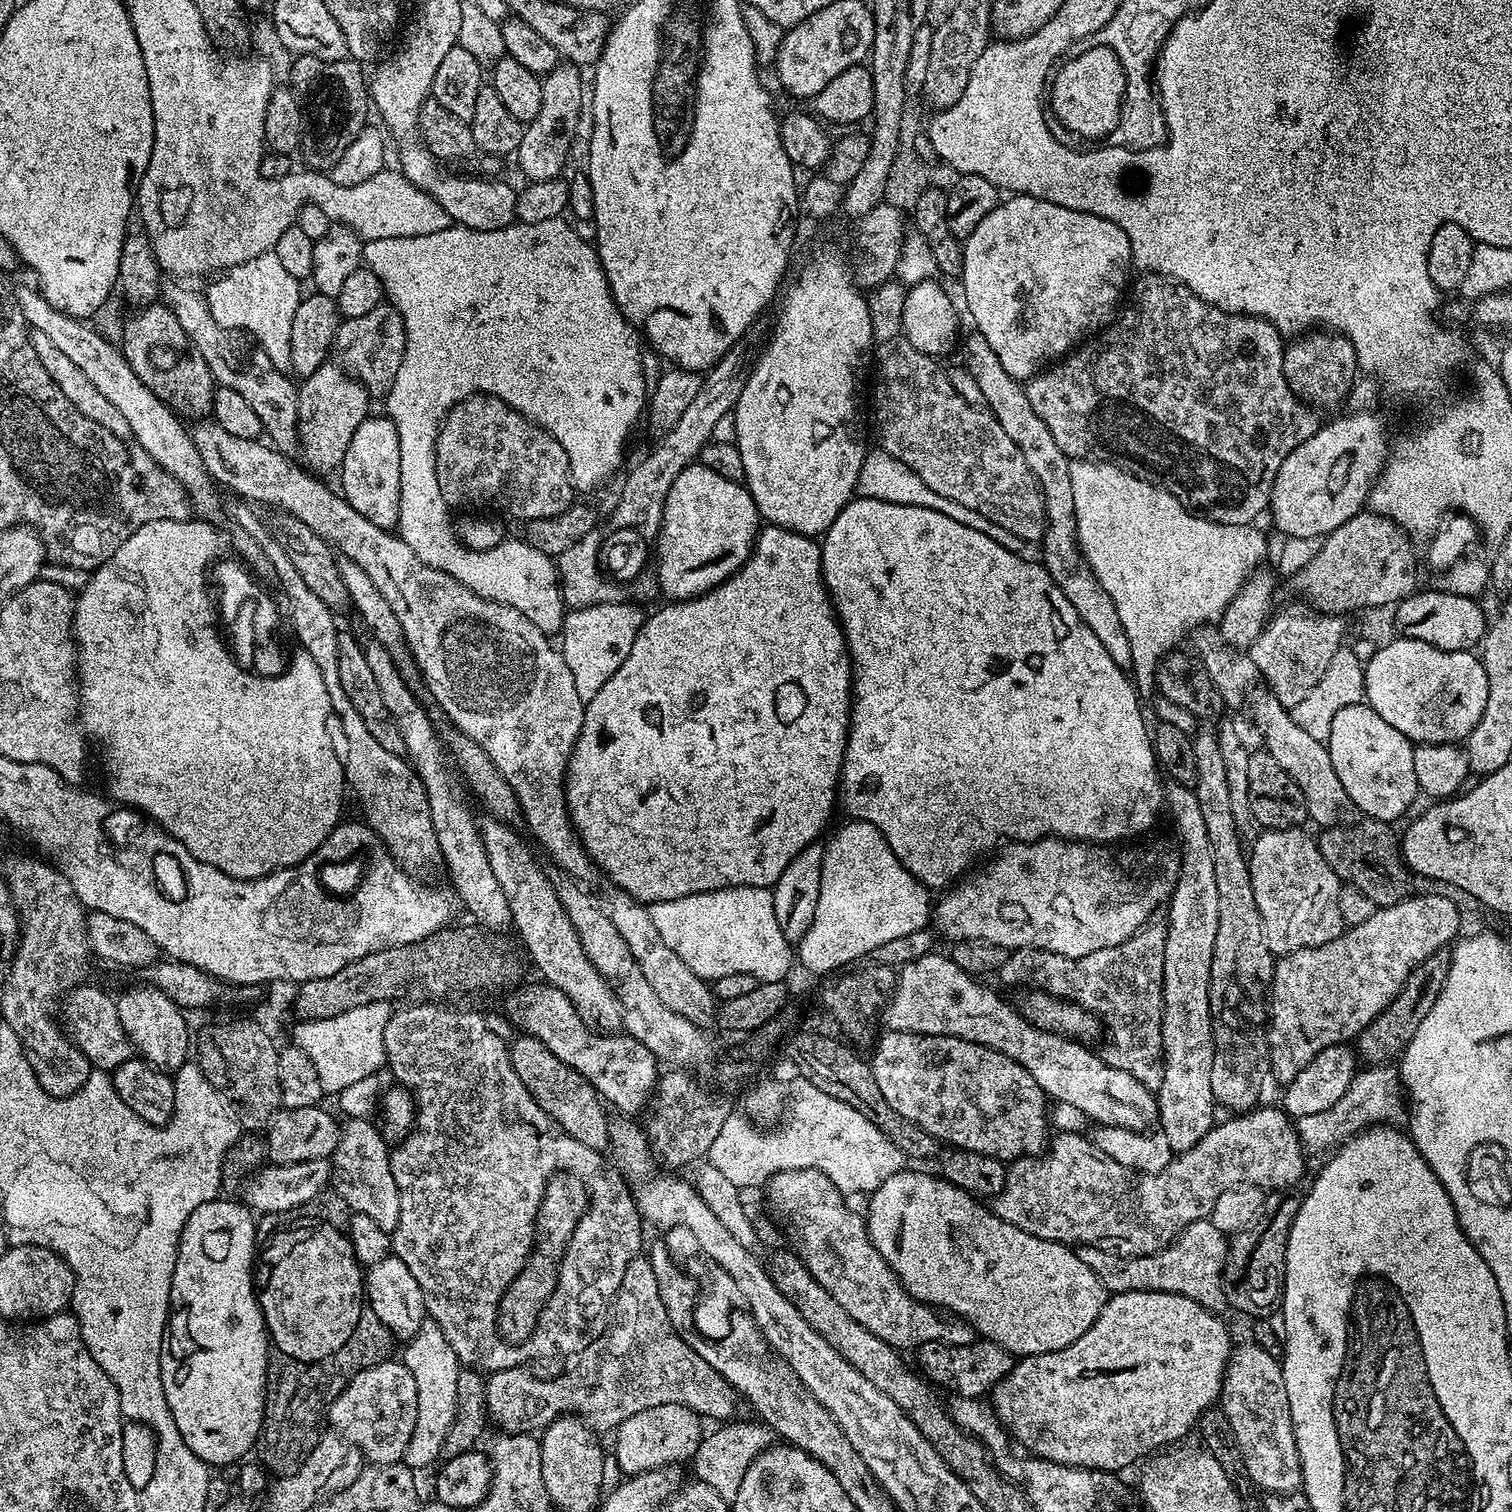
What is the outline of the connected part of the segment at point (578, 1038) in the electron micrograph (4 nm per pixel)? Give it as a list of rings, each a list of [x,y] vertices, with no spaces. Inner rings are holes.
[[[551,986],[524,987],[509,991],[505,995],[509,996],[504,1000],[504,1012],[508,1015],[509,1022],[517,1024],[523,1035],[542,1042],[548,1047],[550,1054],[587,1078],[609,1105],[628,1108],[631,1104],[642,1103],[651,1094],[652,1087],[656,1084],[658,1061],[656,1055],[642,1042],[627,1034],[601,1034],[589,1028],[580,1021],[570,998],[566,998],[562,990]]]

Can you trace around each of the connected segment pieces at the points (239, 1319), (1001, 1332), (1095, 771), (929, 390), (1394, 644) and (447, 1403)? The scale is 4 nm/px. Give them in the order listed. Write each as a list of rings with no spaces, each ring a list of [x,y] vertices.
[[[217,1198],[198,1206],[180,1235],[170,1286],[170,1315],[160,1351],[162,1390],[182,1442],[209,1466],[243,1461],[256,1447],[264,1418],[268,1387],[268,1345],[257,1289],[252,1289],[252,1255],[256,1252],[258,1220],[243,1203]]]
[[[908,1171],[895,1172],[893,1176],[886,1178],[886,1182],[882,1182],[882,1186],[878,1186],[871,1192],[867,1197],[866,1223],[870,1242],[874,1242],[874,1250],[878,1250],[878,1254],[882,1254],[882,1258],[888,1263],[888,1268],[894,1270],[894,1274],[900,1279],[900,1284],[915,1300],[921,1300],[922,1303],[933,1305],[940,1310],[947,1310],[949,1313],[959,1316],[961,1320],[968,1321],[983,1339],[1002,1346],[1016,1358],[1062,1350],[1066,1346],[1070,1346],[1070,1342],[1078,1342],[1078,1338],[1082,1338],[1082,1334],[1086,1334],[1086,1330],[1090,1330],[1090,1326],[1094,1326],[1094,1318],[1098,1318],[1098,1314],[1104,1309],[1106,1293],[1102,1282],[1098,1282],[1094,1270],[1090,1270],[1090,1266],[1086,1266],[1086,1262],[1082,1262],[1082,1258],[1078,1258],[1069,1245],[1060,1244],[1056,1240],[1038,1238],[1034,1234],[1026,1234],[1026,1230],[1018,1230],[1018,1226],[998,1218],[989,1205],[988,1208],[984,1205],[987,1203],[971,1196],[966,1190],[954,1186],[939,1174],[931,1176],[928,1172]]]
[[[860,496],[849,500],[848,505],[840,511],[836,521],[828,527],[827,532],[822,537],[820,572],[824,575],[824,587],[828,589],[828,594],[832,597],[832,607],[836,609],[836,618],[844,630],[844,641],[848,643],[848,655],[852,658],[852,715],[848,721],[848,741],[844,751],[844,765],[840,771],[840,790],[838,793],[839,799],[842,801],[842,808],[849,812],[849,817],[852,820],[865,820],[874,825],[886,838],[890,850],[894,850],[894,854],[907,868],[908,873],[929,890],[947,889],[949,885],[961,879],[973,867],[971,864],[983,852],[989,851],[988,853],[991,853],[997,845],[1004,841],[1031,842],[1055,834],[1057,837],[1067,838],[1072,842],[1124,842],[1129,838],[1151,833],[1148,831],[1151,830],[1156,815],[1159,814],[1160,808],[1162,812],[1165,807],[1164,790],[1162,776],[1156,763],[1156,752],[1152,748],[1150,728],[1144,725],[1144,716],[1140,713],[1140,700],[1136,697],[1136,688],[1128,681],[1127,675],[1129,673],[1114,664],[1105,647],[1094,636],[1094,631],[1090,630],[1086,626],[1086,622],[1078,616],[1078,611],[1074,610],[1069,598],[1066,598],[1063,590],[1055,584],[1054,578],[1051,577],[1042,563],[1036,560],[1035,562],[1023,560],[1018,553],[1011,552],[1006,545],[999,544],[994,537],[987,536],[982,529],[971,528],[970,525],[963,524],[962,521],[955,520],[954,517],[947,516],[946,513],[947,511],[938,508],[906,506],[905,504],[882,502],[874,498]]]
[[[898,335],[892,340],[879,341],[874,352],[874,360],[875,356],[876,389],[872,392],[872,416],[876,419],[876,436],[880,439],[879,447],[882,451],[898,458],[898,462],[906,462],[906,466],[910,466],[910,470],[914,470],[914,474],[918,474],[918,478],[922,478],[922,482],[926,482],[926,486],[930,486],[930,490],[934,490],[934,494],[942,494],[942,498],[949,505],[957,504],[958,507],[965,508],[968,512],[977,512],[982,519],[997,524],[1002,531],[1009,532],[1010,535],[1017,536],[1020,540],[1040,542],[1044,538],[1047,514],[1043,506],[1043,496],[1040,493],[1039,483],[1034,474],[1030,472],[1029,466],[1026,466],[1022,451],[1010,440],[1009,435],[999,425],[992,413],[983,407],[966,402],[960,397],[952,388],[948,372],[945,369],[940,369],[936,365],[939,363],[933,357],[923,353],[922,350],[915,349],[903,335]]]
[[[1392,638],[1389,644],[1381,643],[1376,649],[1374,658],[1367,660],[1364,669],[1364,694],[1368,707],[1373,708],[1382,718],[1386,718],[1386,722],[1390,722],[1390,726],[1394,726],[1394,730],[1398,730],[1406,739],[1411,740],[1413,745],[1460,744],[1467,741],[1468,736],[1474,730],[1474,726],[1478,726],[1478,718],[1482,718],[1482,710],[1486,710],[1486,670],[1484,669],[1484,661],[1472,650],[1466,652],[1447,652],[1446,650],[1438,650],[1421,640]]]
[[[431,1318],[425,1319],[423,1326],[416,1331],[411,1340],[403,1345],[402,1363],[414,1374],[418,1386],[418,1422],[414,1422],[414,1434],[410,1434],[410,1446],[406,1446],[403,1463],[413,1470],[421,1470],[427,1464],[435,1465],[440,1460],[442,1442],[450,1434],[454,1422],[454,1410],[458,1402],[458,1374],[461,1365],[446,1342],[446,1334]]]

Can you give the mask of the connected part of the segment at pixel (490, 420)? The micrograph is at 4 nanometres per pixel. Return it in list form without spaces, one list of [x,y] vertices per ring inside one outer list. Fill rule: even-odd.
[[[467,396],[440,421],[436,473],[438,490],[452,510],[497,508],[527,522],[561,516],[574,503],[566,450],[551,433],[497,396]]]

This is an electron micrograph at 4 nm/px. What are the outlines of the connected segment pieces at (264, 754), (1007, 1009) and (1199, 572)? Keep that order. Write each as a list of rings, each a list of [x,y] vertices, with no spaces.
[[[204,518],[150,522],[142,526],[142,530],[134,530],[134,534],[130,534],[130,538],[126,538],[126,542],[122,542],[122,546],[118,546],[118,550],[114,550],[114,554],[110,554],[110,558],[85,579],[89,580],[85,582],[80,596],[78,592],[75,597],[74,643],[78,649],[76,662],[80,698],[78,719],[85,737],[100,747],[104,772],[108,775],[108,792],[116,799],[113,801],[117,805],[144,813],[168,835],[182,842],[188,853],[204,864],[214,866],[236,880],[257,880],[280,868],[294,868],[316,853],[318,846],[322,846],[333,828],[341,823],[340,807],[344,804],[346,781],[341,757],[337,749],[336,752],[332,749],[332,740],[328,737],[328,718],[330,720],[333,715],[330,696],[326,692],[322,673],[310,654],[303,650],[297,651],[297,656],[291,657],[287,671],[283,674],[278,677],[262,677],[252,670],[240,668],[225,641],[220,641],[216,633],[214,604],[211,599],[208,601],[210,588],[206,583],[214,561],[221,555],[220,536],[216,533],[216,527],[215,523]]]
[[[933,950],[927,956],[905,964],[899,969],[896,977],[896,987],[888,997],[882,1009],[884,1028],[889,1032],[917,1032],[927,1036],[953,1036],[966,1042],[981,1044],[987,1048],[998,1050],[1014,1062],[1018,1062],[1032,1075],[1034,1082],[1044,1095],[1053,1101],[1069,1103],[1087,1114],[1089,1119],[1104,1126],[1125,1128],[1135,1132],[1149,1131],[1160,1119],[1160,1105],[1153,1089],[1147,1088],[1134,1074],[1126,1070],[1118,1070],[1110,1066],[1099,1055],[1087,1052],[1083,1043],[1057,1036],[1055,1032],[1043,1032],[1033,1024],[1028,1023],[1015,1007],[1004,1004],[1003,1000],[988,988],[983,988],[979,979],[963,972],[952,960],[951,955],[939,956],[939,951]]]
[[[1072,460],[1069,468],[1071,489],[1074,490],[1074,514],[1077,515],[1077,538],[1083,558],[1092,569],[1097,581],[1101,584],[1101,588],[1106,590],[1106,593],[1113,599],[1114,606],[1117,607],[1118,618],[1121,619],[1125,635],[1130,642],[1133,665],[1159,665],[1161,659],[1179,645],[1176,643],[1184,635],[1187,637],[1193,630],[1215,625],[1219,621],[1221,614],[1226,610],[1226,606],[1230,606],[1230,602],[1238,594],[1240,587],[1245,584],[1253,572],[1261,567],[1260,562],[1266,554],[1266,538],[1256,529],[1256,526],[1219,524],[1206,519],[1205,516],[1189,512],[1187,508],[1180,505],[1178,498],[1174,498],[1163,488],[1157,488],[1149,484],[1147,480],[1137,480],[1131,472],[1124,471],[1119,464],[1110,464],[1107,460]]]

